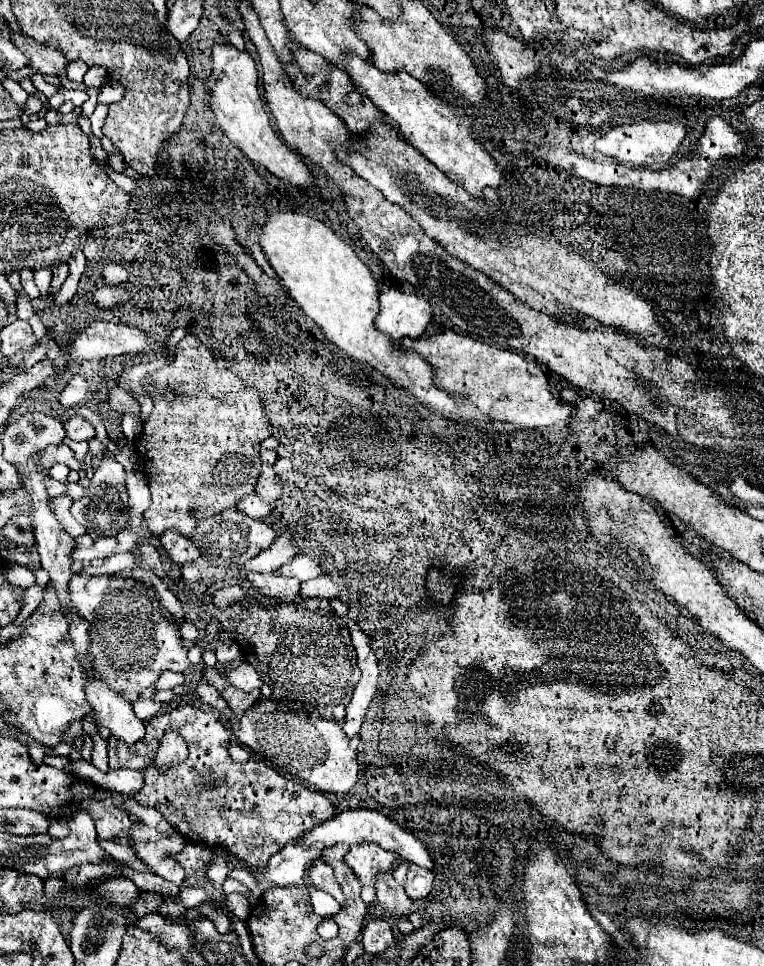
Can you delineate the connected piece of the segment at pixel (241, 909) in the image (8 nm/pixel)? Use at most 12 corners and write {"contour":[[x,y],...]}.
{"contour":[[228,894],[226,906],[238,920],[250,916],[244,894]]}

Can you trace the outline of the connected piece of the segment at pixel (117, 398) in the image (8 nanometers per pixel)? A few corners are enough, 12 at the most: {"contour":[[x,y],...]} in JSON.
{"contour":[[110,382],[110,408],[140,414],[138,402]]}

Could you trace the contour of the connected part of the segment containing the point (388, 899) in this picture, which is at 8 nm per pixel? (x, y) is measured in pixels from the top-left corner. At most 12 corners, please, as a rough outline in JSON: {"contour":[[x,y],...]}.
{"contour":[[390,872],[376,876],[376,900],[390,916],[416,908]]}

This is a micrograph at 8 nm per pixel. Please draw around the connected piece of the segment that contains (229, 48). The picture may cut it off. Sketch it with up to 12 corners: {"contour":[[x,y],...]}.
{"contour":[[212,50],[210,106],[256,164],[294,184],[310,168],[272,130],[248,52]]}

